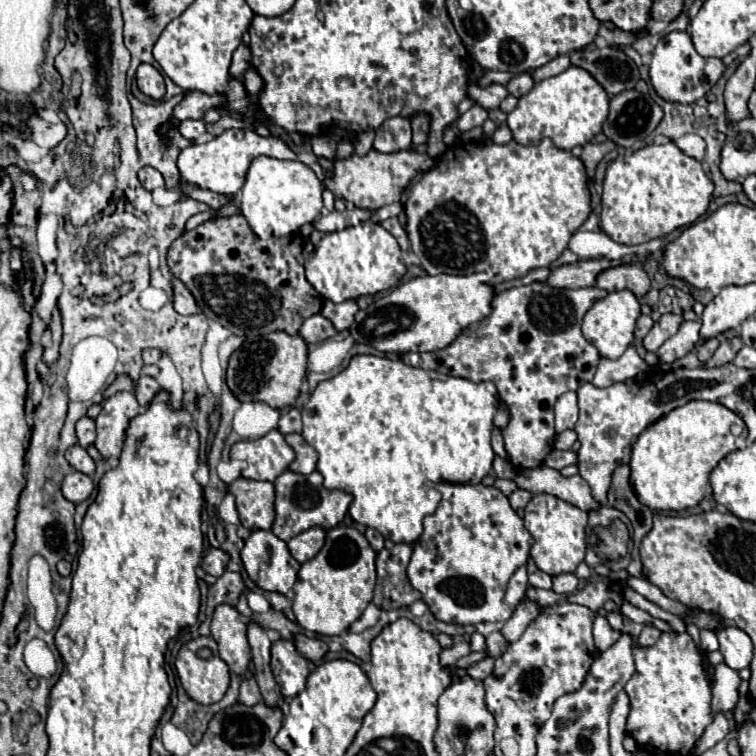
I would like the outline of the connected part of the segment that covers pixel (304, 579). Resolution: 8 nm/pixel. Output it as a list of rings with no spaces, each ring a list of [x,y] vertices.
[[[333,527],[327,531],[323,549],[301,565],[293,587],[293,613],[305,631],[317,635],[341,635],[371,603],[375,587],[375,551],[355,527]]]

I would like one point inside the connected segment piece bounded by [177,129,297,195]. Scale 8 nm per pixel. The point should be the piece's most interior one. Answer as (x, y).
(221, 165)

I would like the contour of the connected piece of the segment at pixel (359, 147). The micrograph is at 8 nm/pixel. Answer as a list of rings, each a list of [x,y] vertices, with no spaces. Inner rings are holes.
[[[373,129],[363,131],[361,135],[357,135],[357,141],[355,141],[355,151],[357,151],[357,155],[365,155],[365,153],[373,147],[373,139],[375,139],[375,131],[373,131]]]

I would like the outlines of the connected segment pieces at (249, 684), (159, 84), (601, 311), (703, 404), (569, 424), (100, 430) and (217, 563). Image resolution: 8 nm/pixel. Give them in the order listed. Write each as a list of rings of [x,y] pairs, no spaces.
[[[243,679],[241,681],[241,689],[239,689],[239,701],[243,705],[257,705],[261,701],[261,693],[259,693],[259,685],[255,679]]]
[[[141,63],[139,69],[137,69],[136,83],[139,85],[139,89],[155,99],[155,101],[161,101],[163,95],[165,95],[165,83],[163,83],[163,75],[153,67],[153,65],[147,65],[147,63]]]
[[[629,289],[613,291],[605,299],[599,299],[585,313],[585,319],[583,319],[583,337],[599,349],[601,357],[617,359],[633,343],[633,329],[635,329],[635,321],[637,321],[639,315],[641,315],[639,301],[637,301],[637,297]]]
[[[689,401],[683,407],[673,409],[659,421],[655,421],[651,427],[639,435],[637,443],[633,445],[631,455],[631,485],[643,505],[647,505],[651,511],[681,511],[695,507],[709,487],[709,473],[715,469],[715,465],[731,451],[739,449],[739,437],[733,435],[731,427],[745,427],[743,419],[727,409],[721,403],[713,401]]]
[[[563,393],[555,403],[555,433],[563,433],[565,429],[573,429],[577,423],[577,395]]]
[[[115,393],[113,397],[103,401],[103,409],[97,417],[97,439],[95,447],[103,459],[117,459],[123,447],[123,435],[129,419],[141,413],[141,405],[137,403],[133,393]]]
[[[209,549],[209,553],[203,557],[203,563],[201,567],[205,569],[205,573],[213,575],[213,577],[221,577],[225,567],[227,567],[227,561],[229,561],[229,555],[221,549]]]

